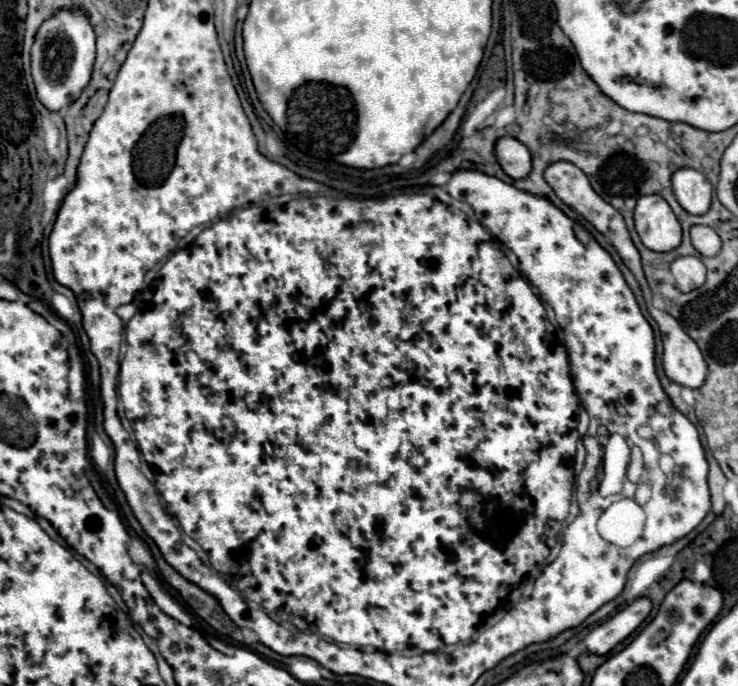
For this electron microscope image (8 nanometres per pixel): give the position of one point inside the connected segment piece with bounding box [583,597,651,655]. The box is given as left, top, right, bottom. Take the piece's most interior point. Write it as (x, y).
(604, 637)

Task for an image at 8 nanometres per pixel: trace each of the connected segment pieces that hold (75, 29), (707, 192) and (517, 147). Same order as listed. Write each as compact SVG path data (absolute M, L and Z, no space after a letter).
M61 9L53 21L41 25L37 41L31 49L31 69L37 89L37 99L49 111L65 111L73 101L79 99L81 91L89 85L95 63L95 33L85 13Z
M679 169L673 173L673 191L681 207L693 215L703 215L711 207L711 183L695 169Z
M503 137L497 141L495 155L511 179L525 179L531 173L531 151L517 139Z

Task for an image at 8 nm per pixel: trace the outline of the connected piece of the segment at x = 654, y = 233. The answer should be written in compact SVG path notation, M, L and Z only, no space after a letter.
M643 195L637 199L635 229L651 251L673 251L681 243L681 225L661 195Z

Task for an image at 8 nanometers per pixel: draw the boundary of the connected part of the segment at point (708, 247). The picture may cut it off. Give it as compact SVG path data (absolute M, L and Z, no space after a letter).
M693 225L691 227L691 243L703 257L713 257L721 249L719 235L707 225Z

